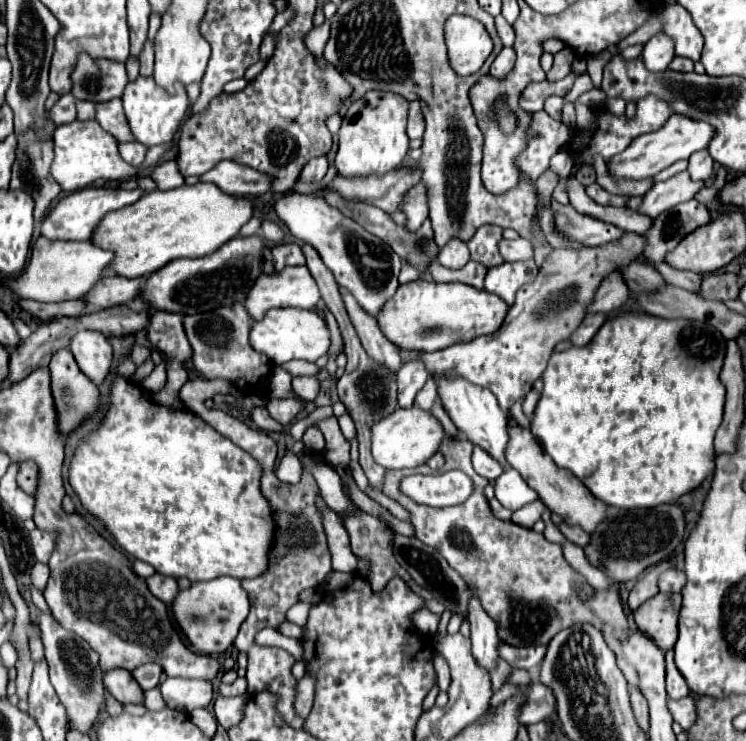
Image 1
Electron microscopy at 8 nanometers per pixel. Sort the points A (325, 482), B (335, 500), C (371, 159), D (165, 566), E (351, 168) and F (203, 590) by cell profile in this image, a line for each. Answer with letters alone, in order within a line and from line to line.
A B
C E
D
F

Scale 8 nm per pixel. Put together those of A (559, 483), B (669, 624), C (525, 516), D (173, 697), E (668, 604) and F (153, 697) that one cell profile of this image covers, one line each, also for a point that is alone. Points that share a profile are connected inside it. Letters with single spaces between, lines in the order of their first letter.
A
B E
C
D
F

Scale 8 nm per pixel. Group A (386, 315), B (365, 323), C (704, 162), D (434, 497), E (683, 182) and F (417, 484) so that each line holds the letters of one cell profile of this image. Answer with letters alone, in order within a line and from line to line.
A
B
C
D F
E

